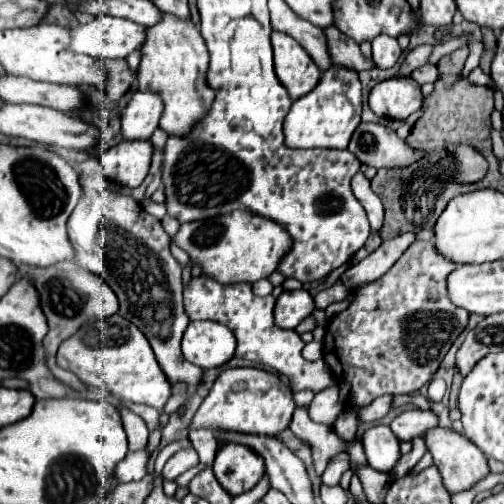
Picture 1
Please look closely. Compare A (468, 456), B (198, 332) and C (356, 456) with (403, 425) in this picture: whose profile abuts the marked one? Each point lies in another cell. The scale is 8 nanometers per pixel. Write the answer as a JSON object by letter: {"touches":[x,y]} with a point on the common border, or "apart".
{"A":{"touches":[428,429]},"B":"apart","C":"apart"}

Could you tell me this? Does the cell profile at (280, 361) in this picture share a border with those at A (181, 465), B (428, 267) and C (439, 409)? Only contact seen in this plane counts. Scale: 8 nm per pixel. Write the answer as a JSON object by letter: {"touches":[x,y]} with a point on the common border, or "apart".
{"A":"apart","B":{"touches":[330,370]},"C":"apart"}

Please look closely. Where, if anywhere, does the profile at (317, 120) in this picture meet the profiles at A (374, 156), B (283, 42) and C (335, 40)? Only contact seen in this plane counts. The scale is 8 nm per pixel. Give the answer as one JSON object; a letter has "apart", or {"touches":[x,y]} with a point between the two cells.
{"A":{"touches":[351,134]},"B":{"touches":[310,89]},"C":{"touches":[346,66]}}

